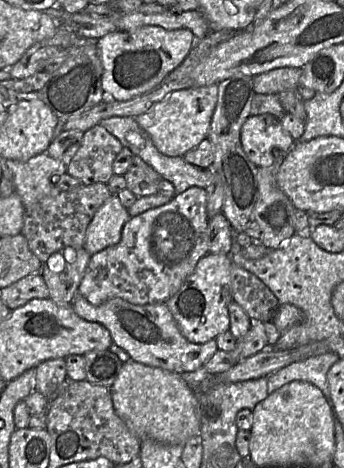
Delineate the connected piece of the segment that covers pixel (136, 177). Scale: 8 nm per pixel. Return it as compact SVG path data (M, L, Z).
M133 155L128 171L123 175L127 189L137 198L158 193L158 185L163 178L153 167L139 156Z

